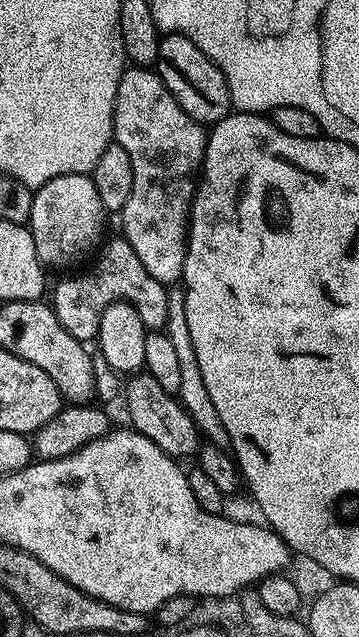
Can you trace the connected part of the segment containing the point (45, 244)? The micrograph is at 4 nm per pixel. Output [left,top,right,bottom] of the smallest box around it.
[28,173,109,268]

